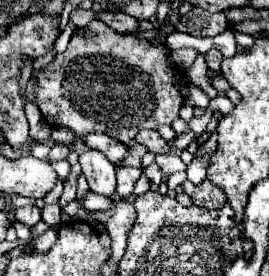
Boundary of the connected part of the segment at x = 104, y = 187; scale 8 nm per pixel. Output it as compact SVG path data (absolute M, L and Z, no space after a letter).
M86 149L80 155L80 165L82 165L82 173L88 179L88 185L94 193L98 195L114 195L116 191L116 177L114 177L114 165L106 159L106 155L102 151L96 149Z

